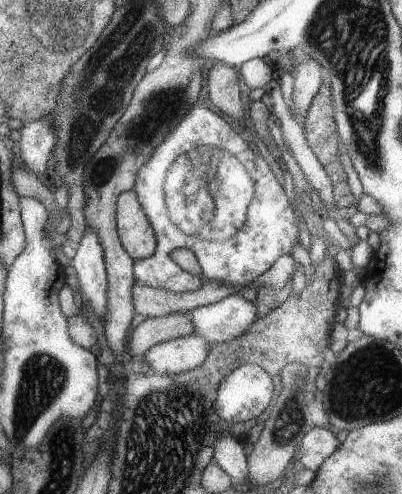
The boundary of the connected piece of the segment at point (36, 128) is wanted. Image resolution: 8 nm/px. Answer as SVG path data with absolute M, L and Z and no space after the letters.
M47 118L29 122L21 132L21 158L34 174L48 172L48 160L58 144L57 132Z

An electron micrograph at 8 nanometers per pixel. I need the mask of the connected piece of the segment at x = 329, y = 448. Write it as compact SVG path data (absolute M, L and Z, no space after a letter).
M312 427L300 441L296 459L299 459L306 469L318 472L321 466L341 445L332 428Z

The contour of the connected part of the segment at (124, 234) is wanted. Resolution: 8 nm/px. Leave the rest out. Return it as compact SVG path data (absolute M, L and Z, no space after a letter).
M135 190L120 197L119 229L123 243L136 261L151 257L158 248L155 230Z

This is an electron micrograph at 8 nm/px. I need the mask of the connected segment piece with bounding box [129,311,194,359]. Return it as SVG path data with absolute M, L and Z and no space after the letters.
M190 311L147 317L133 332L129 342L129 356L141 359L151 346L172 338L190 335L190 331L194 332Z

